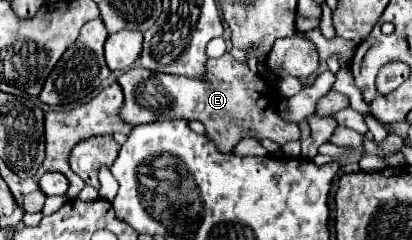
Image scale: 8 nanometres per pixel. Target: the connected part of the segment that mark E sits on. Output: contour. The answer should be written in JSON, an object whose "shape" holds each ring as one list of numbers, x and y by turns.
{"shape":[[229,53,205,63,203,79,185,75,165,75,143,67,127,69,119,79,125,95,123,119,131,125,151,123,157,119,197,119,205,125,205,133,219,151,229,153,243,137,271,139,277,145,299,141,299,127,287,123,277,111,277,93,265,85,263,79,251,73,243,63,237,63]]}

